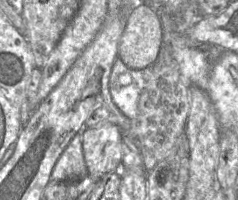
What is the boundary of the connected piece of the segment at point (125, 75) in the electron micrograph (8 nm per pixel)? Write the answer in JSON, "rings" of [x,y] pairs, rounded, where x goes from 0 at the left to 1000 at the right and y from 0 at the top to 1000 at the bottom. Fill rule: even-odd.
{"rings":[[[492,290],[471,330],[458,455],[479,520],[542,595],[563,600],[580,500],[639,370],[639,325],[592,350],[555,350]]]}

